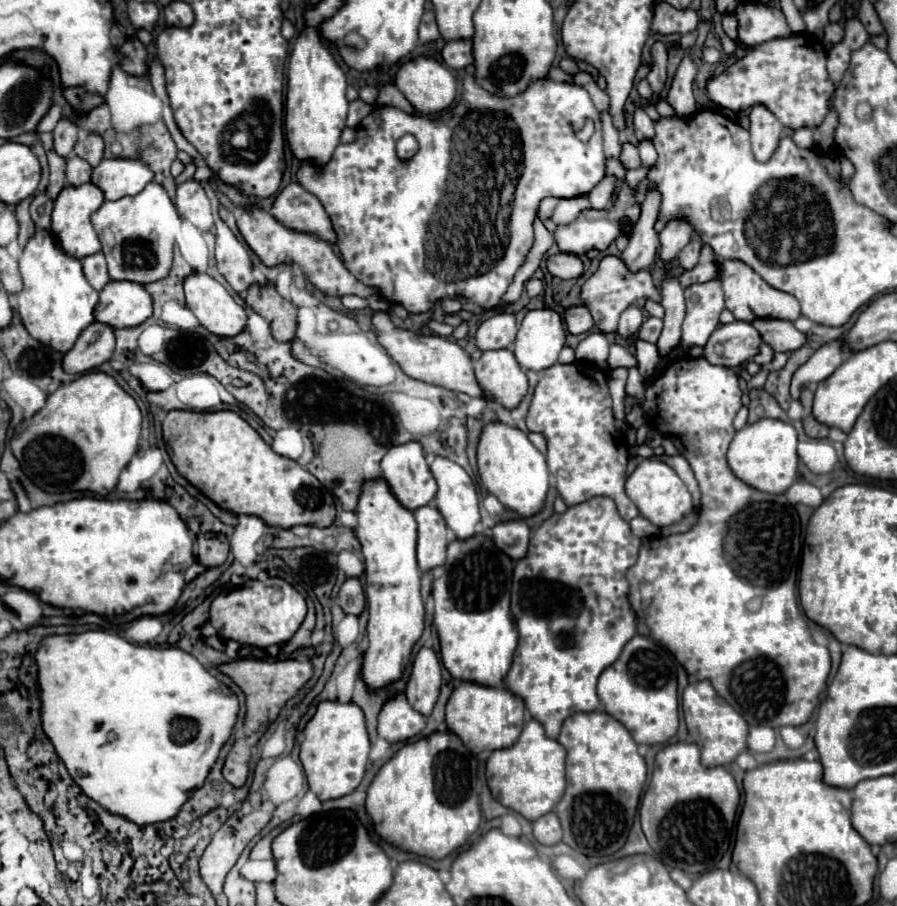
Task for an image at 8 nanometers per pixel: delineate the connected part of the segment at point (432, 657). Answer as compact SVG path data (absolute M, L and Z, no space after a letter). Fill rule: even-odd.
M421 648L415 654L411 674L407 680L407 700L409 704L421 712L423 716L429 716L441 688L441 664L433 648Z

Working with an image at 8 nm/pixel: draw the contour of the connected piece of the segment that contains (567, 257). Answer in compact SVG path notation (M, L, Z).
M559 252L555 256L549 256L547 268L553 276L569 280L569 278L579 278L583 274L583 260L575 254Z

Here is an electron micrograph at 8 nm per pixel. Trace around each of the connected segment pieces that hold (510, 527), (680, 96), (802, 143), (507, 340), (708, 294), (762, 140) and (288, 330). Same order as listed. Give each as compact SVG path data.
M507 520L495 524L493 528L495 544L499 544L499 548L503 548L503 552L507 552L513 560L519 560L527 554L529 536L531 528L525 520Z
M687 54L679 64L671 90L667 94L667 102L675 108L679 118L691 118L693 114L697 114L697 104L695 104L695 96L693 96L693 82L697 78L697 72L699 72L697 64Z
M799 128L793 132L791 138L799 148L811 148L813 146L813 130L811 128Z
M497 312L477 328L477 346L481 350L511 348L517 336L517 320L511 312Z
M711 280L707 284L693 284L691 288L685 288L685 298L687 298L687 316L683 322L683 332L681 332L681 350L687 352L693 346L705 346L709 336L719 324L719 314L725 308L723 300L723 290L719 288L719 280Z
M755 104L751 108L749 120L751 120L751 126L749 126L751 146L755 152L755 158L757 160L769 160L771 152L777 148L783 126L775 118L775 114L769 108L765 108L763 104Z
M253 284L247 290L247 298L245 302L259 312L269 324L271 324L271 332L273 338L279 342L291 342L295 338L297 332L297 308L283 300L273 284Z

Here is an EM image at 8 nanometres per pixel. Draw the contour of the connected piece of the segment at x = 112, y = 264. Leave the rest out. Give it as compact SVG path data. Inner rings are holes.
M149 182L147 188L135 196L105 202L95 212L93 224L103 244L103 254L107 256L111 280L149 284L161 280L171 270L175 234L181 230L181 218L161 184Z

